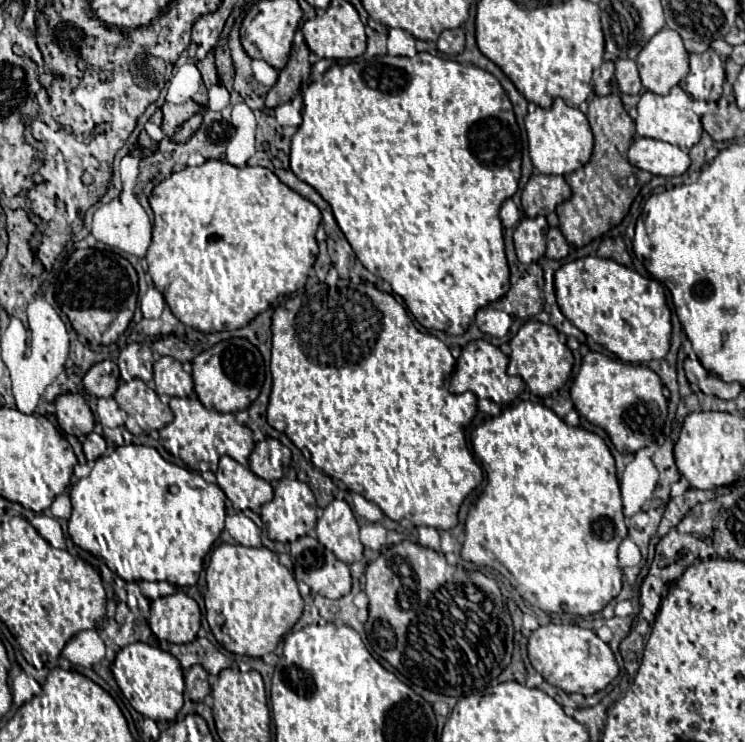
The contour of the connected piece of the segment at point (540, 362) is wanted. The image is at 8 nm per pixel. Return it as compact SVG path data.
M528 320L526 324L520 326L518 334L510 340L510 348L512 348L512 354L510 354L508 374L520 376L528 384L532 394L546 398L554 390L562 388L566 384L566 380L570 378L574 358L572 358L572 352L568 350L568 346L560 340L554 326L548 326L538 320Z

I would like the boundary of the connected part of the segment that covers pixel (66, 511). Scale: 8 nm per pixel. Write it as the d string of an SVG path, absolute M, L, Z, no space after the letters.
M60 494L60 496L56 496L54 502L52 502L52 506L50 506L50 512L52 512L54 518L64 518L64 520L68 520L68 518L70 518L70 512L72 512L68 494Z

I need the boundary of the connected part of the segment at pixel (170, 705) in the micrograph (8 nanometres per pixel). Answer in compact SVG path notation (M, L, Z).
M144 642L128 644L118 652L112 664L112 672L126 700L142 716L152 718L154 722L172 722L180 712L184 694L184 674L182 666L178 664L178 660L174 660L174 656L170 656L170 652L148 646Z

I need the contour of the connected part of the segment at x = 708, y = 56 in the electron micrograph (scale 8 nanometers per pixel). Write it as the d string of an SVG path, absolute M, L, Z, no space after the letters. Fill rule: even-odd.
M708 48L700 54L690 54L690 72L680 82L680 88L694 100L716 102L722 96L724 64L720 56Z

